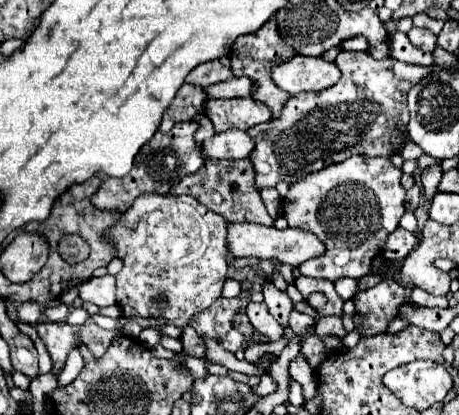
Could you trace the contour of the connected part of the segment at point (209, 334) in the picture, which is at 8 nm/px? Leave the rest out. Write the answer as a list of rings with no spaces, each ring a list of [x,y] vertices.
[[[219,298],[203,314],[191,318],[189,326],[197,330],[199,336],[219,340],[233,328],[233,318],[243,310],[241,298]]]

